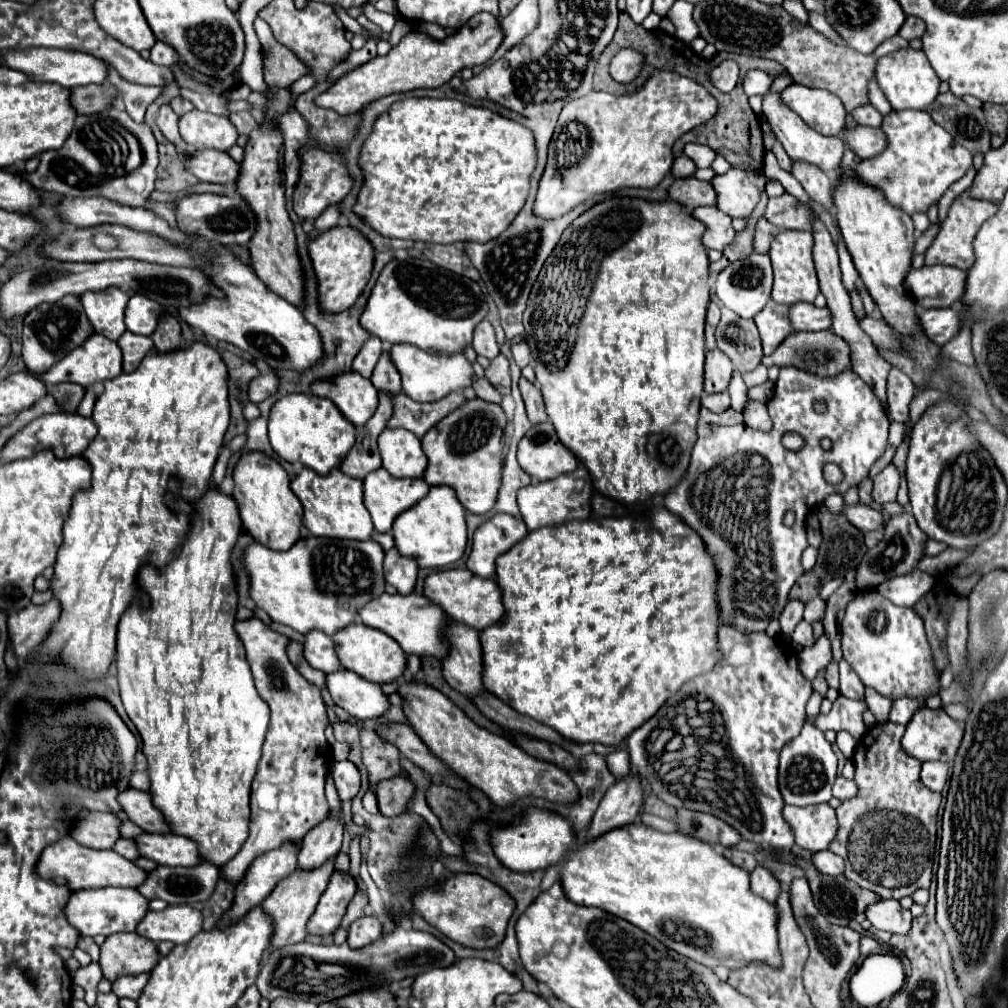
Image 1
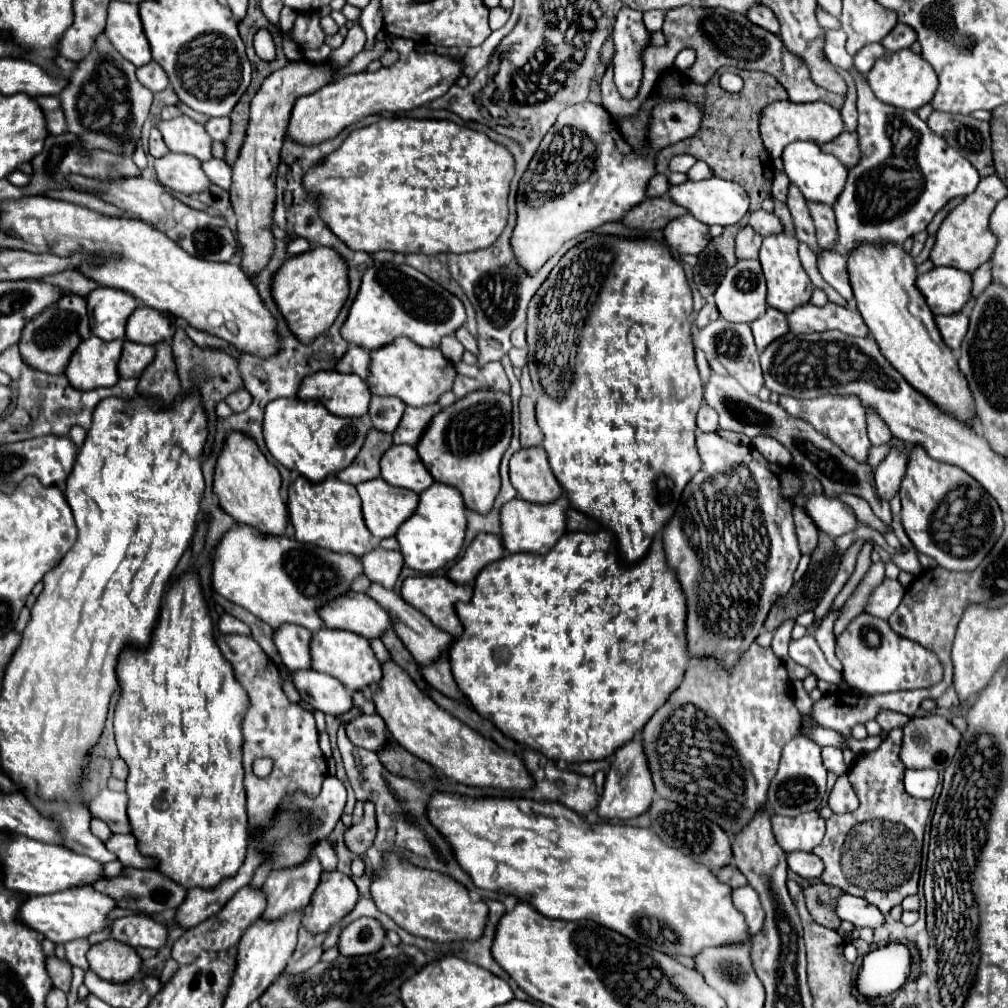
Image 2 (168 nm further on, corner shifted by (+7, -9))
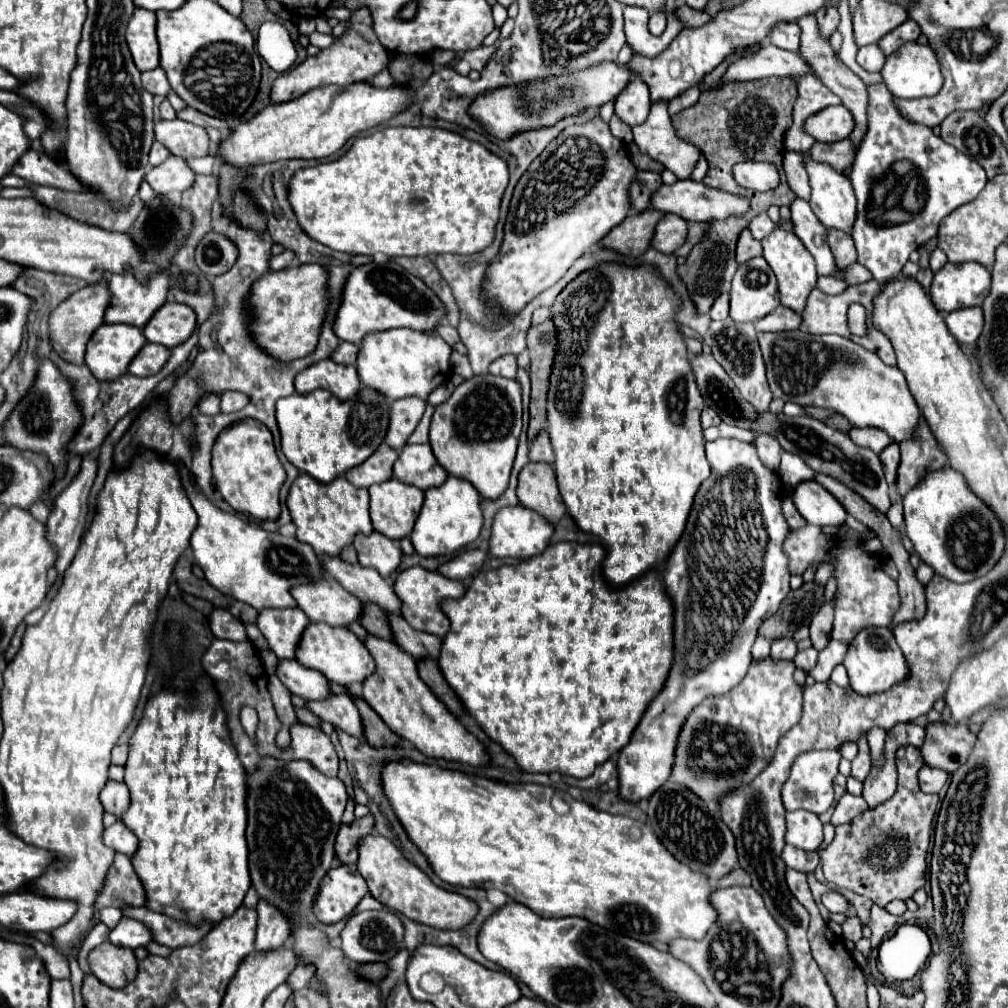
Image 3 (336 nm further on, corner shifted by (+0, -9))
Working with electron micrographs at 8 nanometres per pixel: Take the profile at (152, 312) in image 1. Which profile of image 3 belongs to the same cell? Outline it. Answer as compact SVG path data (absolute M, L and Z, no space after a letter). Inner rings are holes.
M165 302L145 324L143 332L147 342L175 348L185 340L189 340L195 328L197 328L197 316L187 304Z

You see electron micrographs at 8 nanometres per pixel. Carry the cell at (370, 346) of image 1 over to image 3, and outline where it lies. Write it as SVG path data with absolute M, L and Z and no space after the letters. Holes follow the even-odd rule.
M341 342L335 350L335 354L331 354L331 358L335 362L341 362L341 364L355 364L355 358L357 358L357 346L351 344L351 342Z

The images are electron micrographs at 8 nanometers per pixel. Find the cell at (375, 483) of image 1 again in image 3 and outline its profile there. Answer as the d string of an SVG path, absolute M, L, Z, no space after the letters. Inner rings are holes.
M391 478L369 486L371 524L393 540L409 536L423 504L423 490Z

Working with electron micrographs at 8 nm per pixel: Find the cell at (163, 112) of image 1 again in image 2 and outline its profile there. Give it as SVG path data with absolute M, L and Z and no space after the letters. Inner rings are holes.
M156 126L152 128L150 138L148 138L148 152L150 152L154 158L160 158L160 156L168 154L168 146L164 144L162 134L160 134L160 132L156 132Z

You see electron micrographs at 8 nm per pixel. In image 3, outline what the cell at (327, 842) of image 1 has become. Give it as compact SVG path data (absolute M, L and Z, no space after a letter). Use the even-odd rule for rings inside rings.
M259 902L257 904L257 938L255 938L255 950L257 952L269 952L283 948L287 940L291 938L291 930L287 928L287 920L275 912L269 904Z

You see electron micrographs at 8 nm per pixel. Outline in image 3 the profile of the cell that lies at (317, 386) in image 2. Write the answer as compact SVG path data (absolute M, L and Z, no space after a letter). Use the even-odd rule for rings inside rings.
M327 358L311 364L295 376L295 392L307 394L317 388L329 390L339 400L349 400L359 390L359 376L355 372L355 366L337 364Z

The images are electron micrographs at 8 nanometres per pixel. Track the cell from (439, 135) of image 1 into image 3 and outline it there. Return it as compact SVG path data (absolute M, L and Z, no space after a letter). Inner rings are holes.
M385 128L381 132L373 132L369 136L361 136L353 142L353 146L333 162L321 162L311 168L297 170L289 184L287 184L287 200L297 216L299 226L303 232L315 240L321 242L337 252L347 252L347 254L387 254L387 256L431 256L431 254L477 254L485 250L495 236L495 224L499 220L499 204L503 198L503 192L509 182L509 170L503 158L491 154L487 148L483 148L477 142L471 142L455 132L441 130L441 128Z

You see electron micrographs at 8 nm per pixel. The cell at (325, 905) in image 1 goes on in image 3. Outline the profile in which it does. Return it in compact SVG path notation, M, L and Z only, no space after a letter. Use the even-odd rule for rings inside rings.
M351 866L331 868L319 884L313 912L323 924L339 922L355 910L365 894L367 882L357 870L351 870Z

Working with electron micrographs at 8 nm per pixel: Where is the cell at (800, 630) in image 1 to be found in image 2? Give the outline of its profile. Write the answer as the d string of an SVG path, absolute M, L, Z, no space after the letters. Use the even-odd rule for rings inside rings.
M806 634L806 636L800 638L800 640L792 640L792 642L790 642L790 658L792 658L794 662L810 668L820 680L826 680L826 682L836 684L836 686L840 686L842 690L846 690L846 688L844 688L844 678L842 678L842 674L836 672L836 670L832 670L830 664L824 660L824 654L820 652L820 646L816 644L814 636Z

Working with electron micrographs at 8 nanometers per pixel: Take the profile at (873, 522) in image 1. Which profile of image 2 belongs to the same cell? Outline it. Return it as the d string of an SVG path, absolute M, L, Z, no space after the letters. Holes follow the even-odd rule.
M810 496L806 510L808 510L808 516L812 518L812 522L832 538L852 532L858 526L858 518L852 512L852 508L848 508L838 498Z

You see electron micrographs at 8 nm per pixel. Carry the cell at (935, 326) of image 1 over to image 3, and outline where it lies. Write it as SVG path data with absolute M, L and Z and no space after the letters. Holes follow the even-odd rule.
M971 306L945 314L945 324L959 344L973 344L983 332L983 308Z

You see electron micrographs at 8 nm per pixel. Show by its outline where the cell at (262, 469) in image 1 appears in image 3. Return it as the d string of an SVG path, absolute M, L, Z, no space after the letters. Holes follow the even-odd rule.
M241 420L225 428L213 444L211 466L217 490L235 512L257 520L275 520L279 516L279 490L285 482L285 468L279 462L273 436L265 424L259 424L257 420Z

